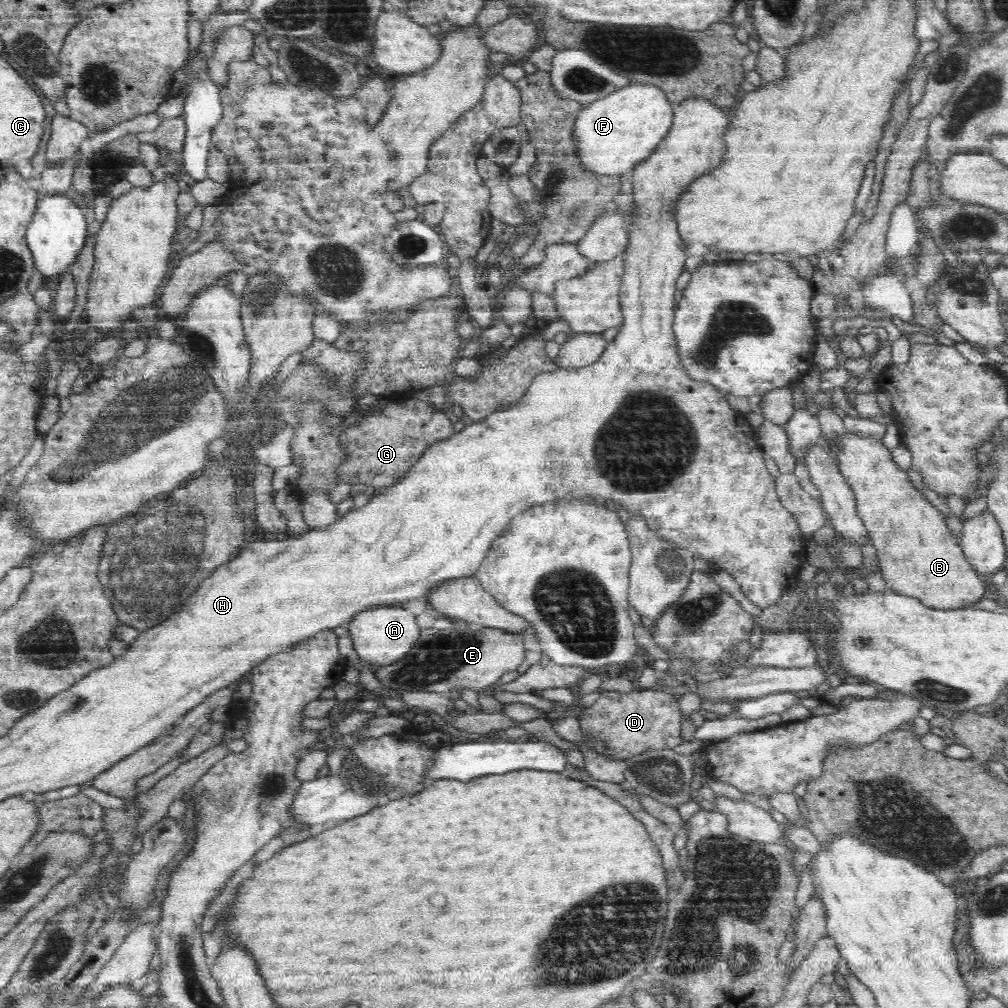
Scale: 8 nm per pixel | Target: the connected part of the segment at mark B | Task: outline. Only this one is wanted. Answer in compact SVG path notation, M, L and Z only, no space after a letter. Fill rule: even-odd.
M846 432L835 443L834 455L837 468L846 477L846 483L852 487L858 516L868 531L869 542L874 545L883 579L887 590L917 598L923 606L937 610L951 610L968 607L984 597L985 580L977 573L946 526L941 512L916 490L907 472L900 469L892 459L890 450L882 441L862 438L857 434Z

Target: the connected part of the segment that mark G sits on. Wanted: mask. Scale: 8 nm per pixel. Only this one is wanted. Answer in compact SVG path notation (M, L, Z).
M408 399L403 403L388 403L387 405L382 405L381 409L376 410L375 408L370 408L370 412L366 413L359 421L354 425L345 428L345 432L340 434L342 449L347 452L347 460L343 463L343 470L340 472L340 479L344 479L345 482L352 484L360 484L360 482L366 482L366 484L372 484L376 488L384 488L394 485L398 480L400 480L408 471L412 470L412 466L418 462L422 457L425 450L432 446L435 442L450 438L454 434L454 427L452 422L448 419L446 412L443 410L437 410L431 402L421 402L420 400Z

